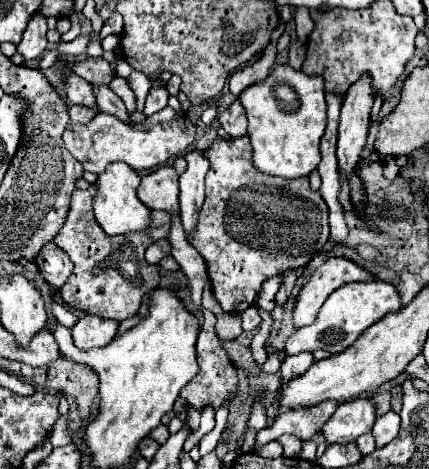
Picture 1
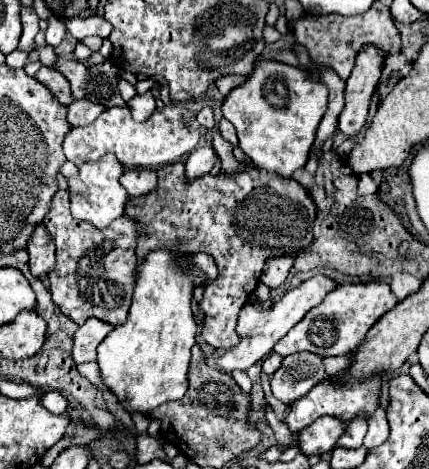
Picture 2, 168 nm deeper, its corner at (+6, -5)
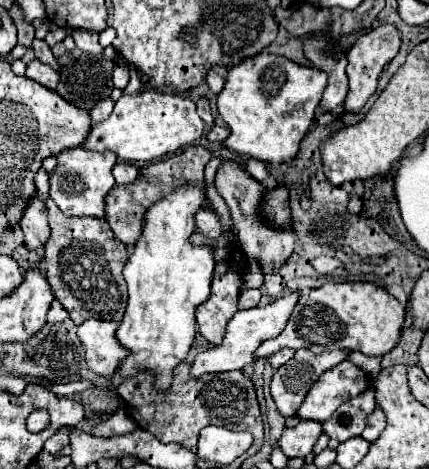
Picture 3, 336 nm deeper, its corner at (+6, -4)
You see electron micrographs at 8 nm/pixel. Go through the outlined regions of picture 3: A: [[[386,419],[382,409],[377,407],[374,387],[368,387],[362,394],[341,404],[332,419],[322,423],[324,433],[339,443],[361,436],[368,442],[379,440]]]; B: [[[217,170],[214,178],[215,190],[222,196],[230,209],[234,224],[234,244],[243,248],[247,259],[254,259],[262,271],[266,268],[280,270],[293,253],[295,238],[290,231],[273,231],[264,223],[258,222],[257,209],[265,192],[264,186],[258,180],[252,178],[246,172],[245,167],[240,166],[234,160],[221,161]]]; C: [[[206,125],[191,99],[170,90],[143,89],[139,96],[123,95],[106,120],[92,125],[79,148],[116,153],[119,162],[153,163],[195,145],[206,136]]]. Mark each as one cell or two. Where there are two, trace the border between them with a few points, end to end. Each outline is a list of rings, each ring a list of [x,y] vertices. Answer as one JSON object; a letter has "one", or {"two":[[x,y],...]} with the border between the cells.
{"A":{"two":[[376,406],[367,417],[367,422],[361,431],[361,435]]},"B":"one","C":"one"}

